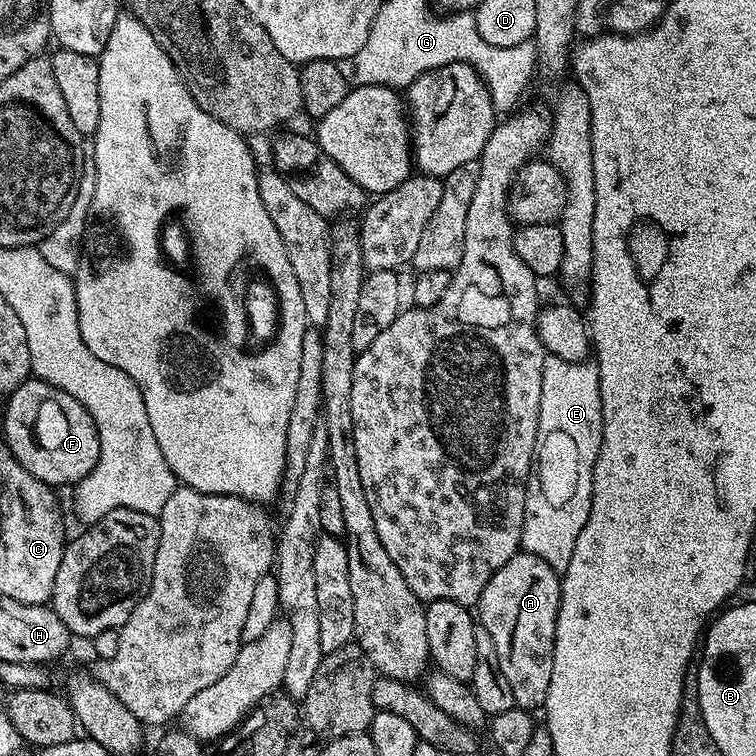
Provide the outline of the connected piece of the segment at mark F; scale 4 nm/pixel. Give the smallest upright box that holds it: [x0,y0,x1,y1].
[4,378,100,486]

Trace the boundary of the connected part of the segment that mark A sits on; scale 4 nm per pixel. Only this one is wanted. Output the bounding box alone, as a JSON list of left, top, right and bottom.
[478,551,561,710]

